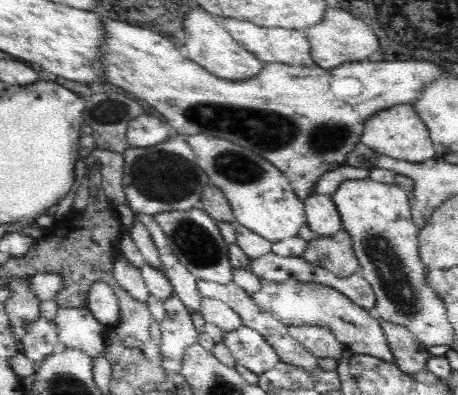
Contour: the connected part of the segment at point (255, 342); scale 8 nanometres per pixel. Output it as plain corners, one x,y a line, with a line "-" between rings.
242,326
225,333
224,345
236,363
243,365
257,376
269,371
280,361
275,349
255,329

